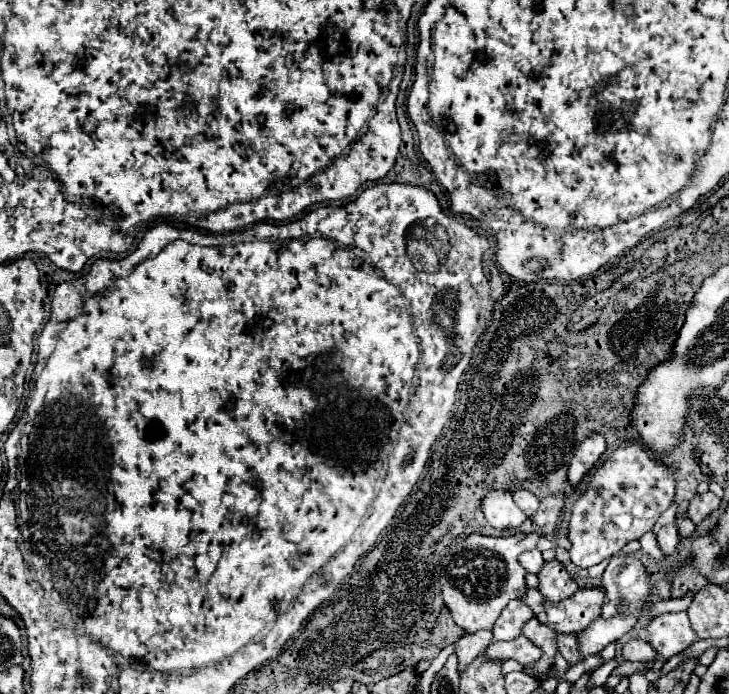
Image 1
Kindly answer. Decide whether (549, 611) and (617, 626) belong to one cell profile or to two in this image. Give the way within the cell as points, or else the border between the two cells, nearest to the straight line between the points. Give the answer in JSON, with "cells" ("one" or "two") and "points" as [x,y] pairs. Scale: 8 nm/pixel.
{"cells":"two","points":[[577,636],[591,622],[594,622],[601,616]]}

